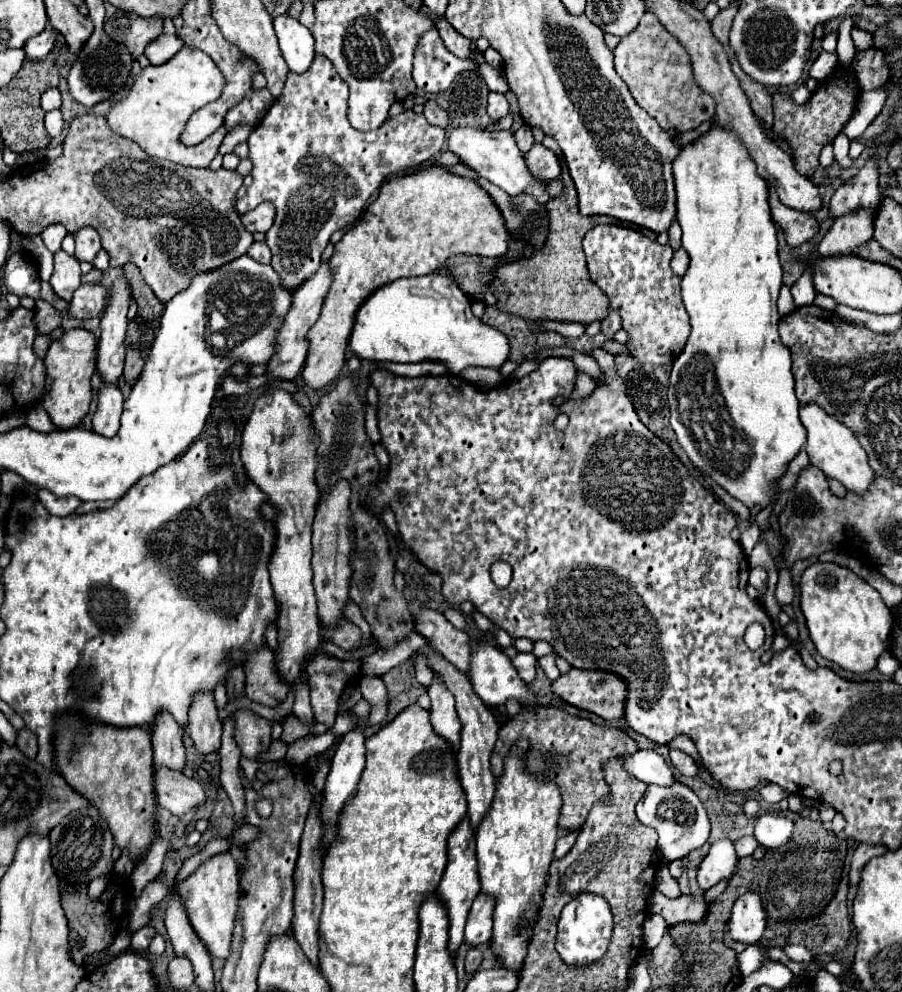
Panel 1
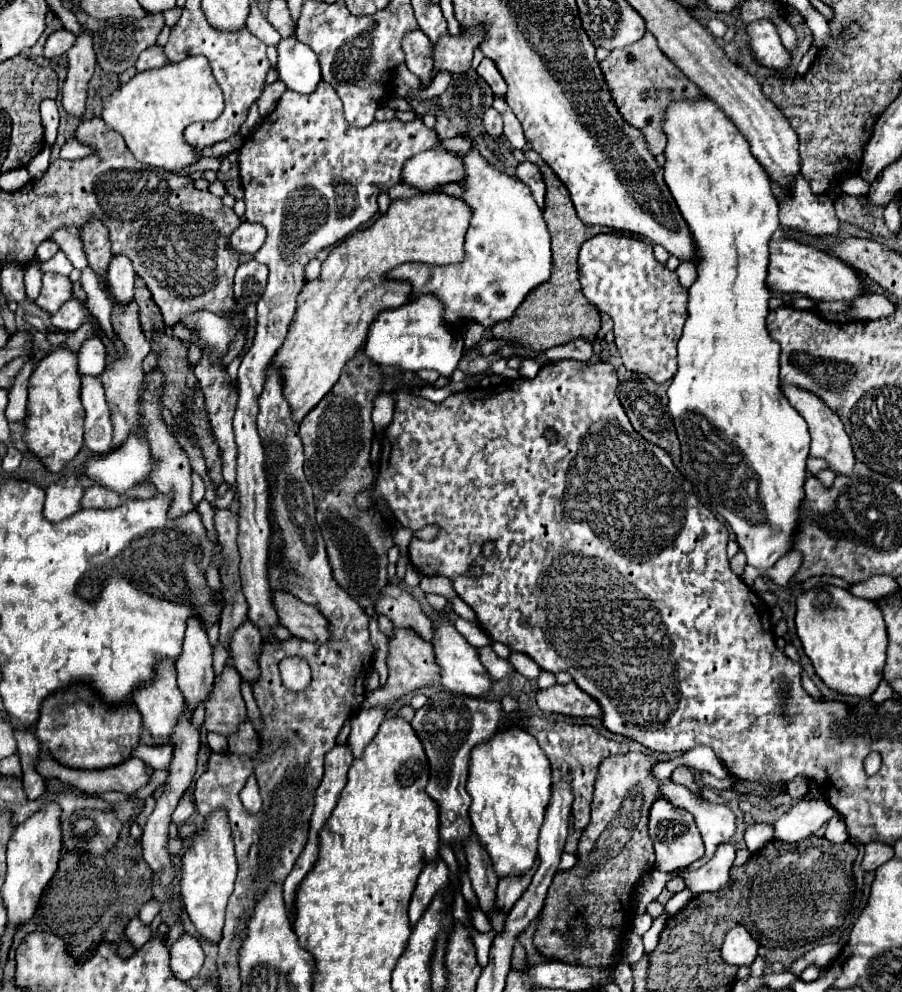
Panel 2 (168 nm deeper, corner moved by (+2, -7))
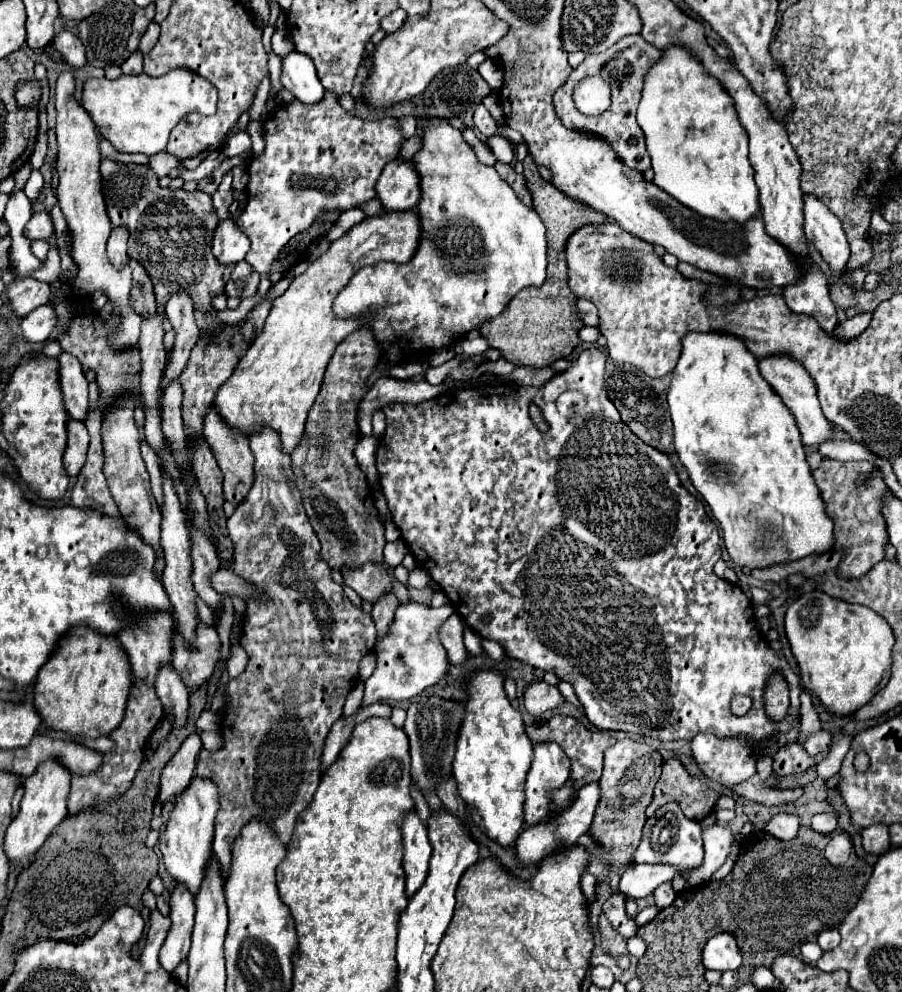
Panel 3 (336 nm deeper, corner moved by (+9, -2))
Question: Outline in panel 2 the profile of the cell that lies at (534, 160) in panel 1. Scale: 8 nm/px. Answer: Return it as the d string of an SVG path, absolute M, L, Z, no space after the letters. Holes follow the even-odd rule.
M528 160L522 162L522 164L518 164L516 178L520 178L524 184L530 186L536 204L540 208L544 208L544 192L546 192L546 186L544 186L544 180L542 180L542 174L540 174L538 166L532 164L532 162L528 162Z

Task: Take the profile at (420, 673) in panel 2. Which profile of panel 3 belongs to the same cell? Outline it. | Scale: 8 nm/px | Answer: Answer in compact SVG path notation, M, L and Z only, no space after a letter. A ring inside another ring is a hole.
M387 593L373 605L373 621L377 629L377 641L383 641L385 635L389 633L389 625L395 621L395 611L399 607L399 601L393 593Z

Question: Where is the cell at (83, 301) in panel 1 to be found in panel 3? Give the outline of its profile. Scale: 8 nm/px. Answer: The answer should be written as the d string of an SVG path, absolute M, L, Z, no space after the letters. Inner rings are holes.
M53 305L37 307L21 323L21 327L23 327L23 339L33 341L33 343L47 341L49 335L51 335L51 331L55 329L55 325L57 325L57 315L55 315Z

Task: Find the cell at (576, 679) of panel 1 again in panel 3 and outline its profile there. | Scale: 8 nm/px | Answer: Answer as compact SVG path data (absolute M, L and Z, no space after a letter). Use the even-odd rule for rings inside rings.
M545 681L533 683L525 691L525 697L523 697L525 709L535 717L539 717L541 713L545 713L549 709L555 709L563 703L565 703L565 697L559 693L559 689L555 685L547 685Z

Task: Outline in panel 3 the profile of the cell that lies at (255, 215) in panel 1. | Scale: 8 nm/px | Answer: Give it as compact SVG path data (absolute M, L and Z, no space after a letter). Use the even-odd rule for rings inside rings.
M227 217L215 229L213 255L223 265L239 263L245 259L245 255L249 251L249 243L251 243L249 237L243 235L243 231L237 227L237 223L231 217Z

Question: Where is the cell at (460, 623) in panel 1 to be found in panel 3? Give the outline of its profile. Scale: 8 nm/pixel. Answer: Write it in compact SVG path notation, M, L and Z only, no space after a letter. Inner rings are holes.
M415 569L415 571L409 573L409 585L411 587L425 589L425 587L429 587L429 583L431 583L431 577L429 577L429 573L425 569Z

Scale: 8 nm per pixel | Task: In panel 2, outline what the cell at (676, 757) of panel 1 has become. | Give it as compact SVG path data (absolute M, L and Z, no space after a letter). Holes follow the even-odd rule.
M678 766L674 772L672 772L672 782L674 784L680 784L680 786L686 786L690 792L696 792L696 796L702 796L692 772L686 768L686 766Z

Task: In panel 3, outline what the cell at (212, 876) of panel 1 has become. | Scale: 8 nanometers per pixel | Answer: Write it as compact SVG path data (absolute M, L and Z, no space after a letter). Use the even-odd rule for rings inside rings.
M191 779L189 787L177 797L175 811L171 813L171 819L161 833L161 853L163 863L167 867L167 873L173 877L177 885L185 885L187 891L195 897L201 889L201 883L205 879L207 865L213 857L213 837L215 837L215 817L219 813L219 795L217 787L211 781L205 779Z

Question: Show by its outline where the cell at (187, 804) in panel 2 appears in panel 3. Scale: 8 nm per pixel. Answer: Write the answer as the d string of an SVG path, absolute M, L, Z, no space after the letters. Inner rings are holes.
M191 733L179 747L177 755L173 755L171 761L165 765L165 769L161 771L159 797L157 797L161 805L175 799L175 795L181 795L185 787L191 783L199 751L201 751L201 739L197 733Z

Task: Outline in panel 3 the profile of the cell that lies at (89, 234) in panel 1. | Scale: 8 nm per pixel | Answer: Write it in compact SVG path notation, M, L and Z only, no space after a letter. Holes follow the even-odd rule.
M35 213L29 223L25 225L25 235L35 241L35 239L43 239L49 241L53 237L53 219L49 213Z

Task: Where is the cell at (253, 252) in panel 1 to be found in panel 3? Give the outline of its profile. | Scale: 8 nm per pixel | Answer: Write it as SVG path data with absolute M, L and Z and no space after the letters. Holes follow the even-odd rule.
M241 261L235 265L231 279L225 285L225 295L227 297L237 297L237 299L247 299L257 293L259 287L259 275L249 267L247 261Z

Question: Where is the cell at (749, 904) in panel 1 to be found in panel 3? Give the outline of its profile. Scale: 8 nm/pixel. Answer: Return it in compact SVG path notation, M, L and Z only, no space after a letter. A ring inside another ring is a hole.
M719 933L711 937L703 949L705 969L715 969L723 973L729 969L739 969L741 961L743 961L743 951L739 949L731 933Z

